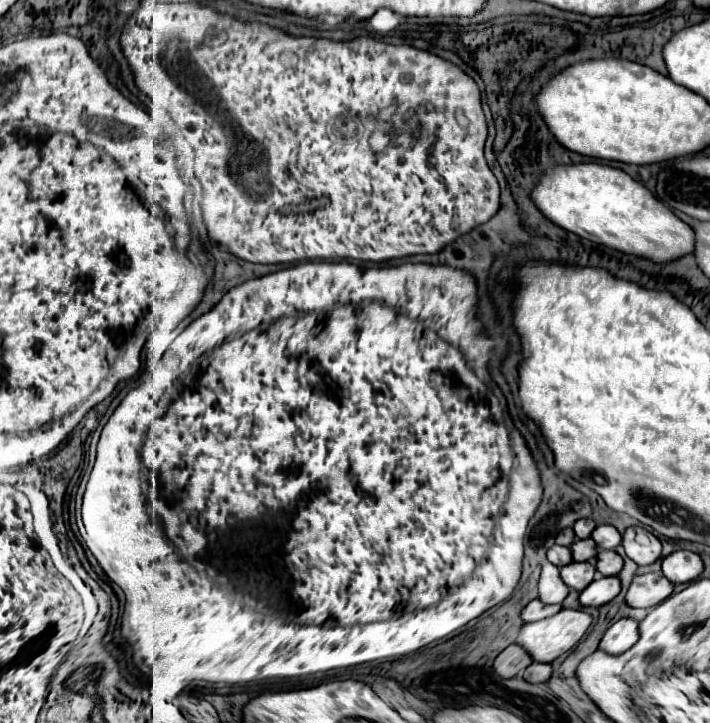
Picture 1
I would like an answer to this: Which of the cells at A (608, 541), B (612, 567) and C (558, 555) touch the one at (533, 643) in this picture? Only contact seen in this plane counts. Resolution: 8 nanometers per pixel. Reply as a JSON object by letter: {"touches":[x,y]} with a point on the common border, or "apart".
{"A":"apart","B":"apart","C":"apart"}

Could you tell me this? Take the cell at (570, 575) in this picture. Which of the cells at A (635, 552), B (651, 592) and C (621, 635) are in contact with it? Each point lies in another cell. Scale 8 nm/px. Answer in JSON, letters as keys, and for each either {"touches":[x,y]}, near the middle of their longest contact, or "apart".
{"A":"apart","B":"apart","C":"apart"}

